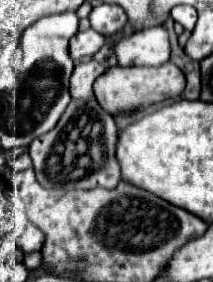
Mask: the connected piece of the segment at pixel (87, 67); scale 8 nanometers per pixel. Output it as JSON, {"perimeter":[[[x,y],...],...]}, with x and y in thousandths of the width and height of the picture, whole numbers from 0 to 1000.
{"perimeter":[[[441,209],[366,223],[347,238],[338,273],[329,273],[329,337],[338,337],[338,351],[432,351],[441,344],[432,301],[441,301],[441,287],[488,252],[498,252],[498,238],[469,230],[469,223],[451,223]]]}

